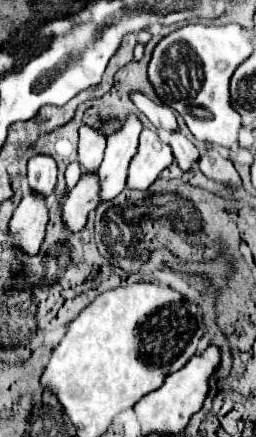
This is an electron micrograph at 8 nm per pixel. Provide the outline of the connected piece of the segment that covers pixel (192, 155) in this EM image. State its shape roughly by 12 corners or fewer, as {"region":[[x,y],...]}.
{"region":[[170,134],[176,164],[190,172],[200,152],[182,134]]}

